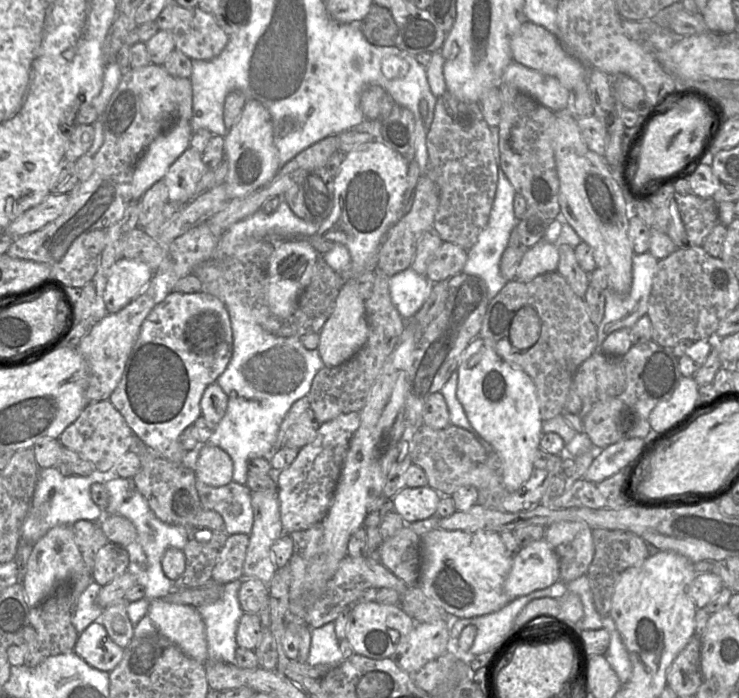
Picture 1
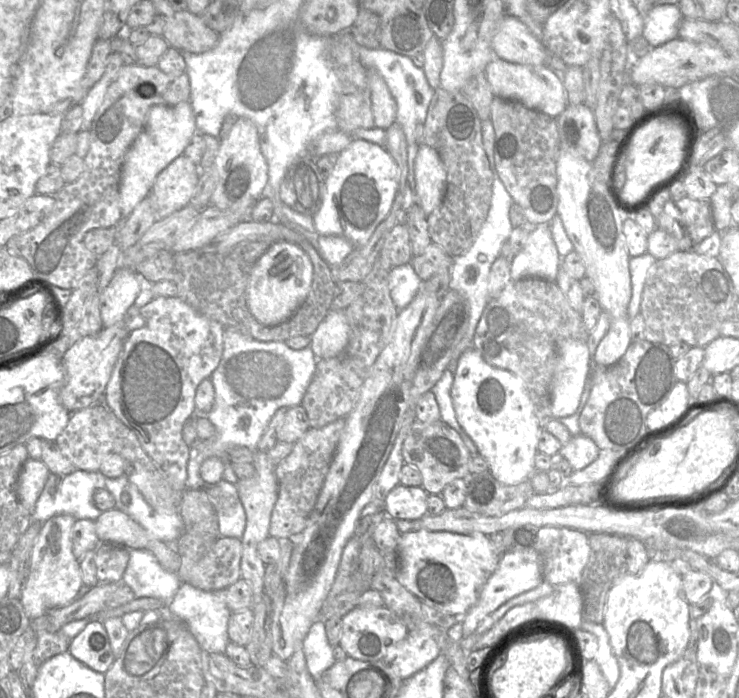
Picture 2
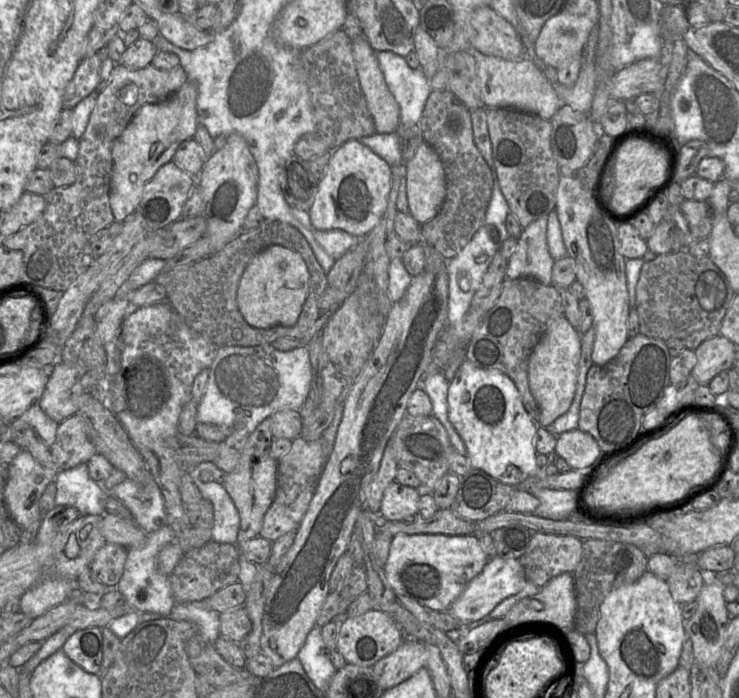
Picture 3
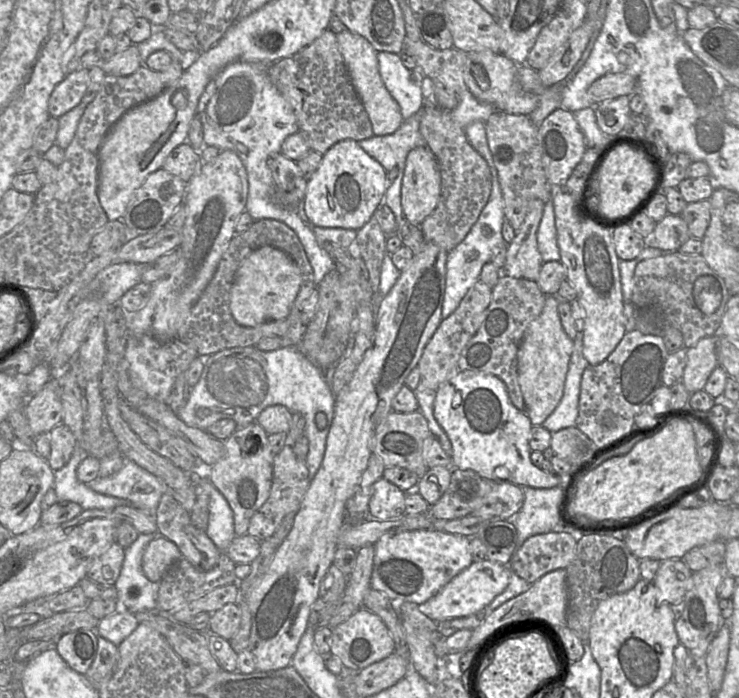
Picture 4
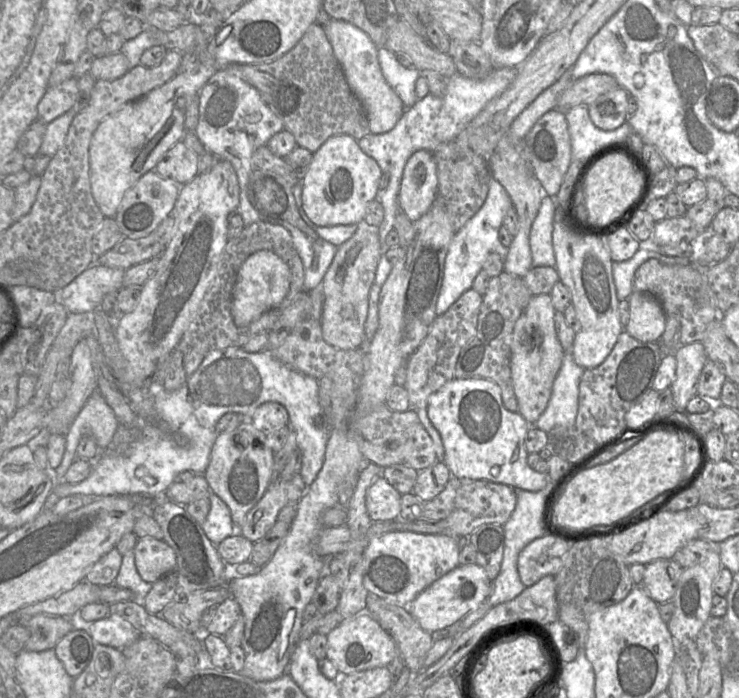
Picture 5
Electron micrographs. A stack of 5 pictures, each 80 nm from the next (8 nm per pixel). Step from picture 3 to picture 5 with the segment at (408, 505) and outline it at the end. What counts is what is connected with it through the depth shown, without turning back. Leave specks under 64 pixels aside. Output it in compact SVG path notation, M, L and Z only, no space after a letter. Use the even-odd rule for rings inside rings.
M382 475L378 476L366 492L366 508L371 520L397 519L401 512L401 496Z

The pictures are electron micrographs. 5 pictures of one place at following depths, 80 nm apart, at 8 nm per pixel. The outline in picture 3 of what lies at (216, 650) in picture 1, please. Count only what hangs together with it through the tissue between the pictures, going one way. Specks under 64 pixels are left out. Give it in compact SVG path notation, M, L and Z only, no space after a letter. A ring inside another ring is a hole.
M205 600L190 603L175 603L170 615L175 621L194 622L199 635L208 643L214 644L220 637L220 613L207 606Z

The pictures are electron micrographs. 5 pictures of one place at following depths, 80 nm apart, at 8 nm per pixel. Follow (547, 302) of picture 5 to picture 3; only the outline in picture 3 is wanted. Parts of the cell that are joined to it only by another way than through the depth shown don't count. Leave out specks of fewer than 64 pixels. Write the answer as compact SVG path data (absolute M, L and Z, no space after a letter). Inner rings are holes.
M565 316L554 320L533 348L528 359L527 372L531 394L540 409L540 427L551 425L570 408L576 390L580 355L581 334L569 324Z

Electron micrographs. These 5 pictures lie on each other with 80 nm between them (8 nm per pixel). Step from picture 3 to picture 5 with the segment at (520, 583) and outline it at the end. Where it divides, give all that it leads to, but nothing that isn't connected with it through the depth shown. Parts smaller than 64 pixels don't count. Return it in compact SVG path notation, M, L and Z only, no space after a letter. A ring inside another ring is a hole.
M476 563L458 565L423 590L406 607L425 631L444 629L460 621L488 599L492 582L485 569Z

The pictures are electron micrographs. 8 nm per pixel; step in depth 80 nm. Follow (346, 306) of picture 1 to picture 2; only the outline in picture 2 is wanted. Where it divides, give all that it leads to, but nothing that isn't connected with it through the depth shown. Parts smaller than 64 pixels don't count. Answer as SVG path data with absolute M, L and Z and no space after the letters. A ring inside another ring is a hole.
M330 310L310 336L311 350L316 358L331 358L341 354L351 336L351 326L344 310Z

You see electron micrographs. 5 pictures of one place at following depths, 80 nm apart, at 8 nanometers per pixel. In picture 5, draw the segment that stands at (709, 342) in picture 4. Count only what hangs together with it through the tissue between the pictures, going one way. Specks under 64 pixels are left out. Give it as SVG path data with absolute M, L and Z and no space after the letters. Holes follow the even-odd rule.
M701 342L681 344L672 351L676 358L676 377L670 388L676 411L686 411L689 400L697 395L697 384L708 359Z

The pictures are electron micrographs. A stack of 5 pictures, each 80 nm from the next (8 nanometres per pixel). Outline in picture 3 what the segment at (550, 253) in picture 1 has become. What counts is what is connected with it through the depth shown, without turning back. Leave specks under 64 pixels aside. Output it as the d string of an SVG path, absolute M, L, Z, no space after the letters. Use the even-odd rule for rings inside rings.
M543 216L522 230L516 250L508 260L506 278L532 278L542 284L552 284L555 260L548 250L547 223L547 216Z

